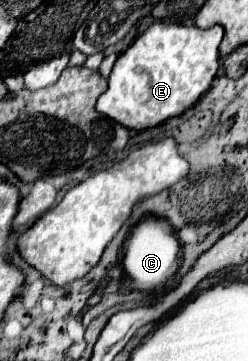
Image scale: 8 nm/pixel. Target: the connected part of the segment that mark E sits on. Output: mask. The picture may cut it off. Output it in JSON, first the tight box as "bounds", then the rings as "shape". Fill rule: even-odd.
{"bounds":[97,23,221,131],"shape":[[[167,23],[151,25],[119,55],[109,75],[109,87],[97,99],[97,111],[135,131],[157,127],[185,113],[211,87],[219,69],[221,41],[221,25],[209,29]]]}

